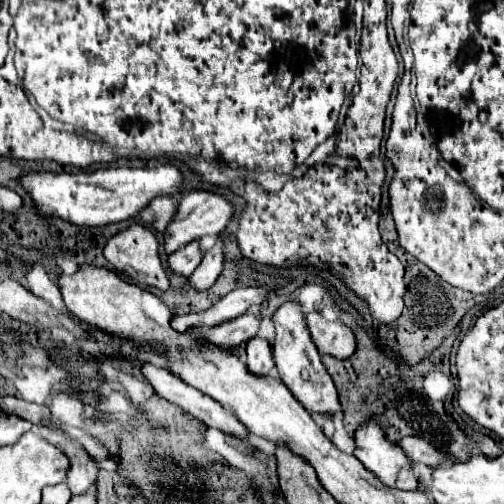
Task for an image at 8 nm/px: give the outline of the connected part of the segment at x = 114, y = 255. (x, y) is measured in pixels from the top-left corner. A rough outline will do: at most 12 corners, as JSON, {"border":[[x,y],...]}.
{"border":[[134,224],[104,256],[134,284],[170,286],[152,230]]}

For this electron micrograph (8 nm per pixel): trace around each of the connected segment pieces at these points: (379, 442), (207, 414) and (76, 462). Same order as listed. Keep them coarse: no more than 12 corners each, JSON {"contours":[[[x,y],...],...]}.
{"contours":[[[368,420],[354,456],[382,484],[416,490],[408,458]],[[154,364],[142,374],[158,396],[206,426],[248,438],[246,426],[210,396]],[[46,426],[38,432],[68,456],[66,484],[74,496],[96,480],[94,462],[64,434]]]}

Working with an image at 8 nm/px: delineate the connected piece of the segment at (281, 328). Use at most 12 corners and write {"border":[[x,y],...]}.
{"border":[[298,302],[282,304],[274,358],[280,380],[318,416],[342,412]]}

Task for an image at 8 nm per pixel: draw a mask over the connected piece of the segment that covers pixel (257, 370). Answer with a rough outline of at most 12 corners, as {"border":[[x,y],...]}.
{"border":[[252,338],[246,346],[250,374],[266,376],[272,362],[272,346]]}

